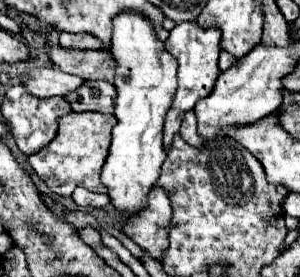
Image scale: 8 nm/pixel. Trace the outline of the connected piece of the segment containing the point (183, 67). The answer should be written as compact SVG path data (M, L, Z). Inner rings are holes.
M182 22L176 24L174 30L170 30L170 36L166 40L166 50L176 56L178 60L178 92L174 96L172 108L168 110L166 124L164 124L164 150L168 152L172 146L172 138L178 132L182 118L188 110L196 106L196 102L204 96L208 96L214 88L214 82L220 74L218 70L218 54L220 54L220 32L216 28L200 28L196 22Z

